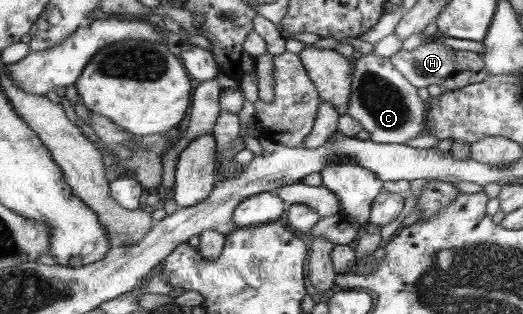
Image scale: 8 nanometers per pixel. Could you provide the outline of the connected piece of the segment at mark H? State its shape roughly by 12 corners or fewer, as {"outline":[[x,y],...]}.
{"outline":[[433,38],[387,59],[416,88],[490,75],[480,54]]}

